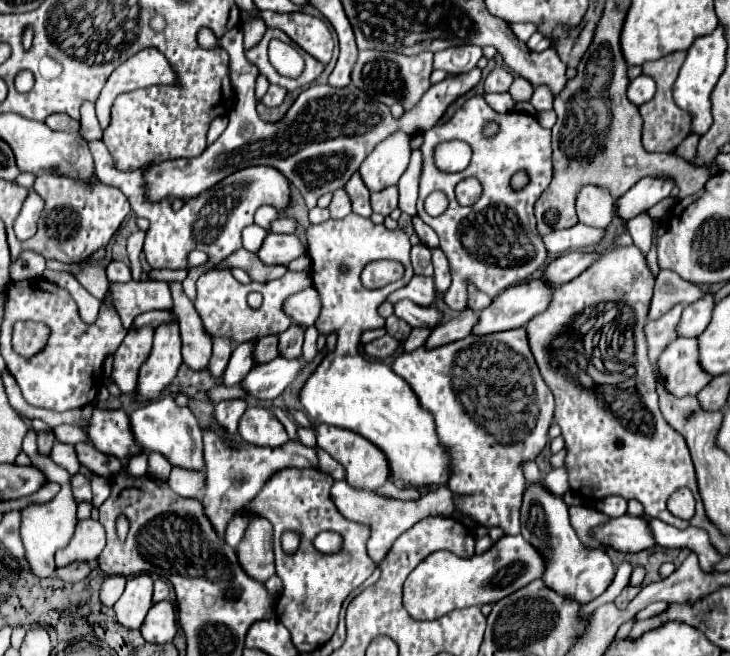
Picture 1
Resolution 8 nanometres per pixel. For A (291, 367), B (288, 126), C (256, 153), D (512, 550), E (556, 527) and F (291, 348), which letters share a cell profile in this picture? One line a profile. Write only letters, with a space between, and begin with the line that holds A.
A
B C
D
E
F

